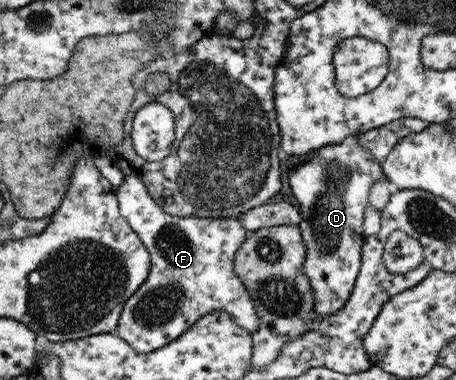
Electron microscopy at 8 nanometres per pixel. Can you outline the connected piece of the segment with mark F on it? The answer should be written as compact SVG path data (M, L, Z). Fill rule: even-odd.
M134 175L124 177L116 195L119 213L138 235L150 257L150 274L147 281L124 303L115 330L118 336L127 341L137 353L148 354L168 346L168 343L178 339L190 326L212 311L226 311L228 315L232 315L236 325L244 327L250 334L258 331L260 318L254 309L250 294L234 272L236 251L240 250L248 235L239 218L199 219L170 216L152 199L144 182Z

